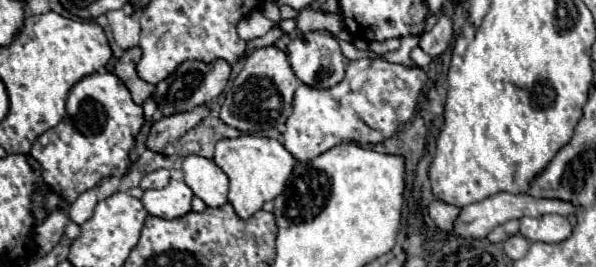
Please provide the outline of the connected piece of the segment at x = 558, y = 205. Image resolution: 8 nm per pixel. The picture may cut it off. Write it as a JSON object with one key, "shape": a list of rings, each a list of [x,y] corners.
{"shape":[[[499,192],[495,196],[489,196],[481,202],[469,204],[461,208],[459,220],[455,222],[453,232],[457,236],[473,236],[473,238],[485,238],[493,228],[513,220],[513,218],[523,218],[523,216],[541,216],[541,214],[559,214],[559,216],[569,216],[575,214],[577,206],[563,202],[563,200],[545,200],[545,198],[533,198],[529,194],[509,194],[509,192]]]}

